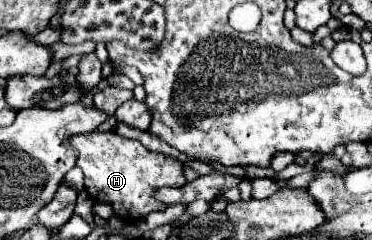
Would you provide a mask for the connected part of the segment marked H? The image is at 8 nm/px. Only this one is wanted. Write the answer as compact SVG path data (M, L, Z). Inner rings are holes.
M86 132L72 136L70 144L78 150L78 166L84 172L84 188L94 200L108 202L114 206L116 216L142 220L154 210L166 210L166 204L160 204L154 198L154 192L162 186L184 186L184 164L174 156L162 152L146 150L138 140L124 138L116 132Z

